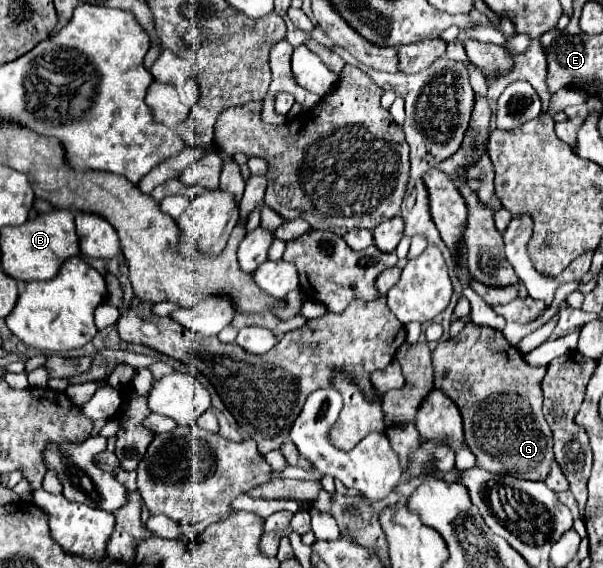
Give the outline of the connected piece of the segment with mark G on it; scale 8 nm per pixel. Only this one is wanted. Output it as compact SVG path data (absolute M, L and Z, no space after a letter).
M465 323L457 337L441 341L433 351L435 367L435 389L443 391L459 407L463 417L465 441L471 453L477 457L477 465L501 475L511 475L517 479L543 481L549 473L553 461L553 439L551 429L541 413L543 391L541 381L545 377L545 367L529 367L517 347L509 345L501 331L489 325Z

